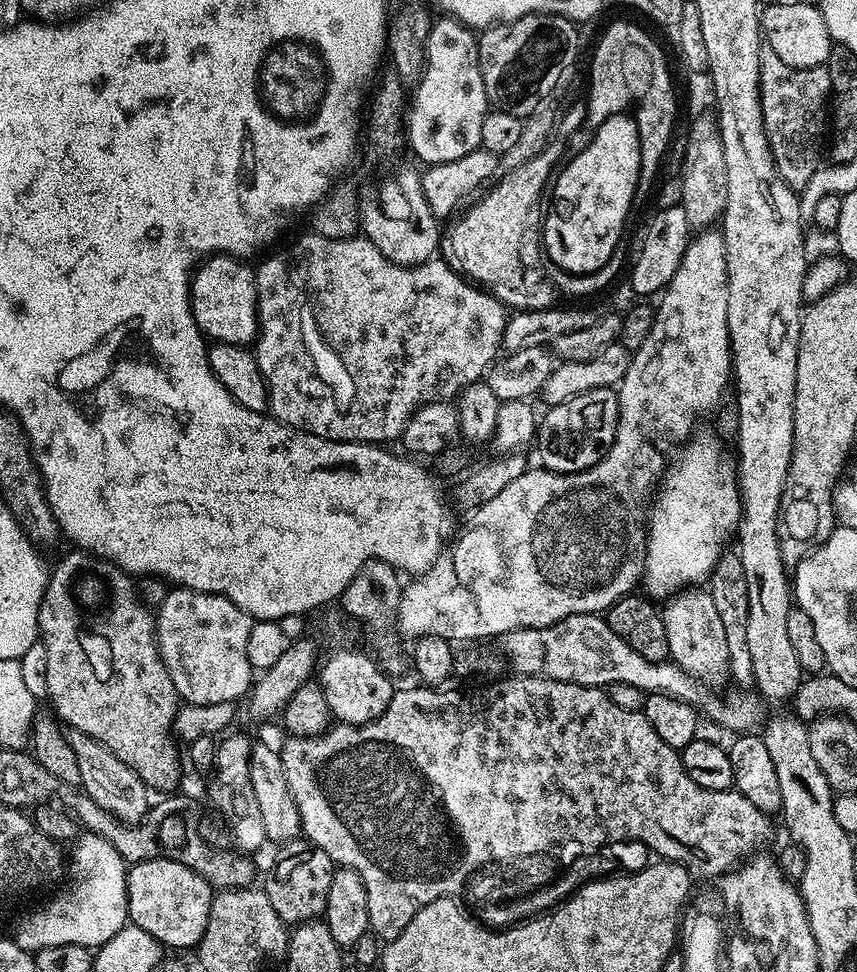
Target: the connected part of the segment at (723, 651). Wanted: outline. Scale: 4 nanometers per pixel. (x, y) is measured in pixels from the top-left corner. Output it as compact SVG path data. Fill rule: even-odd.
M692 586L681 590L675 596L667 597L668 604L662 608L668 655L697 680L709 686L729 683L730 646L726 646L726 629L722 627L722 617L714 607L714 598L703 587Z

